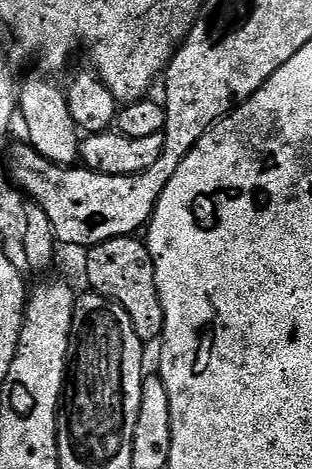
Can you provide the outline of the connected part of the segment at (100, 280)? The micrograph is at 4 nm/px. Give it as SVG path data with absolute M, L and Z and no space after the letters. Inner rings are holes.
M122 236L95 245L88 254L88 282L99 295L113 301L121 310L125 310L139 340L158 341L162 337L165 314L161 310L157 294L151 251L142 239Z

